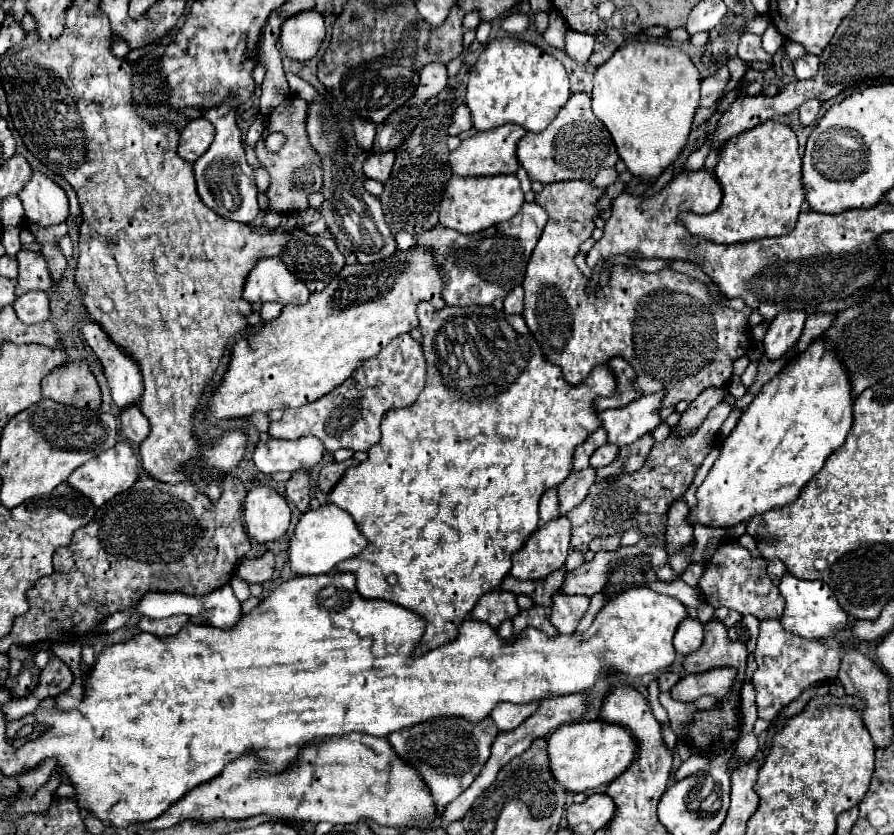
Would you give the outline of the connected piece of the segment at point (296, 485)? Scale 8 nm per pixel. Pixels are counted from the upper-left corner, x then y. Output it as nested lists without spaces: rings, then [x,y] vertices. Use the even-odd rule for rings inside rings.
[[[292,473],[286,481],[286,497],[294,501],[294,505],[306,513],[310,509],[310,481],[308,473]]]

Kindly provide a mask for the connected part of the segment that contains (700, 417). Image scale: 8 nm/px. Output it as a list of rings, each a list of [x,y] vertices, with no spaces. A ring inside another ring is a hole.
[[[704,389],[704,393],[700,393],[692,403],[690,403],[690,407],[682,413],[682,419],[680,419],[680,423],[676,425],[676,431],[680,433],[680,435],[684,435],[684,433],[692,433],[692,429],[696,429],[702,421],[704,421],[704,417],[708,415],[708,411],[712,409],[712,407],[716,407],[724,397],[728,395],[728,389]]]

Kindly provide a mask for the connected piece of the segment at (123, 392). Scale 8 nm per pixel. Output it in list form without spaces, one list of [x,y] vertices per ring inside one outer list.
[[[90,319],[82,325],[82,333],[102,363],[116,407],[128,409],[132,405],[138,405],[144,385],[140,371],[136,369],[136,361],[128,361],[128,357],[124,357],[124,353],[120,353],[120,349],[116,349],[116,345],[104,337],[100,325],[92,325]]]

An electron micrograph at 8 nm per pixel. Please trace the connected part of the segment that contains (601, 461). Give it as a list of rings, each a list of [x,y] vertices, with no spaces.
[[[606,443],[600,449],[596,449],[596,453],[590,457],[590,465],[596,467],[596,469],[598,467],[606,467],[606,465],[610,465],[616,459],[616,455],[618,455],[618,445]]]

